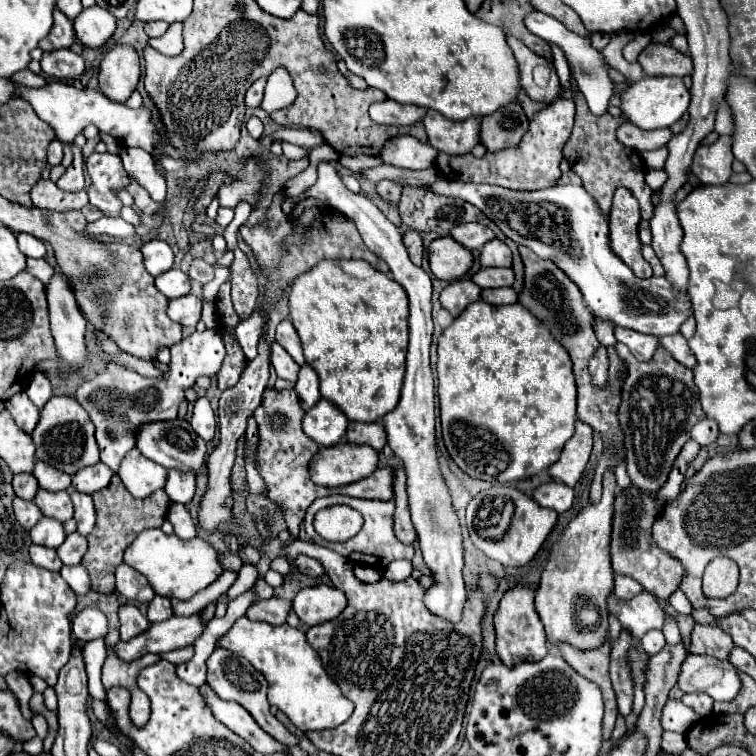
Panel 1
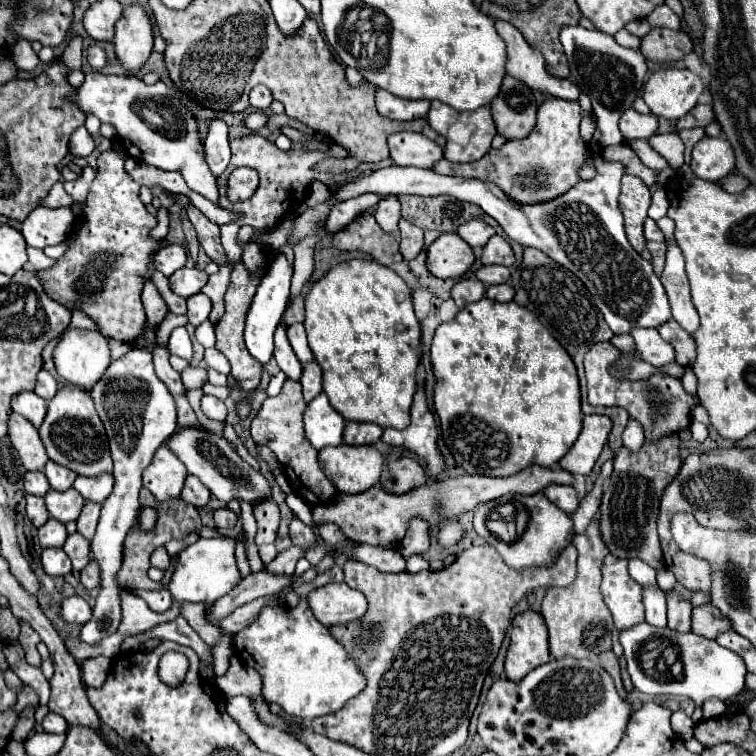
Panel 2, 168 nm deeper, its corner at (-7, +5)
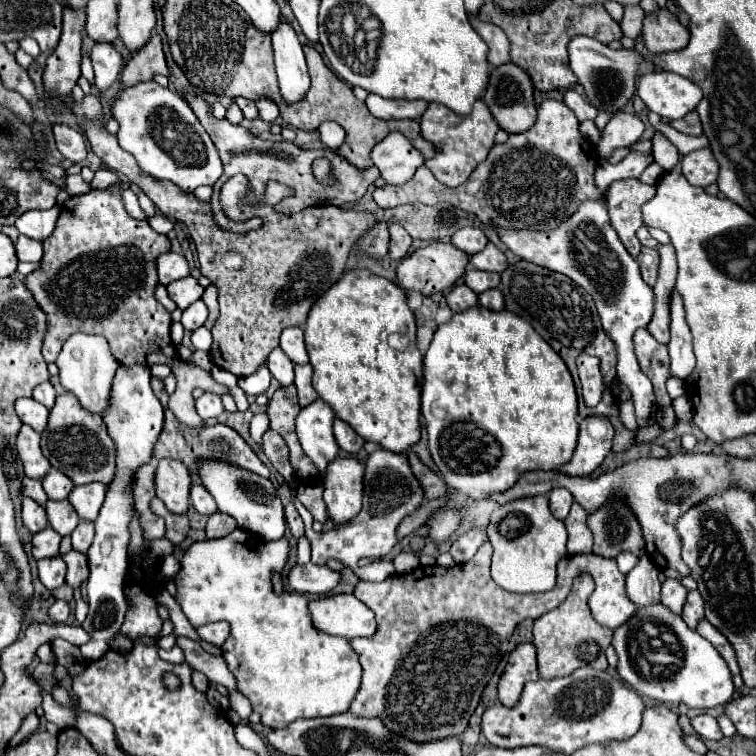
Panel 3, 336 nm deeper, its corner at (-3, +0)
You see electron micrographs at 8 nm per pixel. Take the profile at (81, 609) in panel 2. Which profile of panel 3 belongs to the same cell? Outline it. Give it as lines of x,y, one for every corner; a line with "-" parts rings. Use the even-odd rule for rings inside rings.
55,601
49,607
49,619
53,623
65,623
67,617
69,617
69,605
67,605
67,601

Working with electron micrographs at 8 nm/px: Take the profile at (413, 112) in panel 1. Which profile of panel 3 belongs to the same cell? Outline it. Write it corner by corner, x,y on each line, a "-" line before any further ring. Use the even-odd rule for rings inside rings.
379,95
367,97
369,111
379,119
419,119
427,107
427,101
403,101
403,99
385,99

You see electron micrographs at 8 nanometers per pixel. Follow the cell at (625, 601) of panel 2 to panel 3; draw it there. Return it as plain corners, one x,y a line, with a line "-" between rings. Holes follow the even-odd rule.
483,543
481,549
469,563
455,567
427,565
417,567
411,573
397,573
387,577
381,583
359,581
355,587
355,597
363,601
369,609
373,609
377,617
377,633
373,637
353,639
351,645
359,655
363,667
363,681
357,693
357,699
351,705
351,713
365,717
379,717
391,731
401,735
409,735
409,739
439,739
449,735
461,735
473,715
483,689
487,687
491,675
495,673
503,653
499,653
499,643
507,643
519,625
525,619
537,619
543,613
559,607
567,593
571,591
571,583
577,573
589,573
595,581
595,591
589,599
591,613
595,621
603,627
617,629
629,615
633,615
635,605
625,593
625,575
617,571
615,559
605,559
595,553
587,555
569,555
559,561
559,577
557,585
545,593
511,593
501,589
489,573
493,547
491,543

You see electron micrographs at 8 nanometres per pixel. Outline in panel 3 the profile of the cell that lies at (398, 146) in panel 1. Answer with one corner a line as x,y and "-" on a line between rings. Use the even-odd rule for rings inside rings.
389,133
371,149
371,161
379,169
381,179
389,185
407,183
417,167
423,165
423,155
401,133

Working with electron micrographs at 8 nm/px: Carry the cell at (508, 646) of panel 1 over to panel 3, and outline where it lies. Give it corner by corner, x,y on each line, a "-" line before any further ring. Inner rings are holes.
523,643
509,655
505,673
501,675
499,687
497,687
501,705
513,707
513,703
519,701
519,695
521,695
525,683
539,679
535,653
537,651
531,643

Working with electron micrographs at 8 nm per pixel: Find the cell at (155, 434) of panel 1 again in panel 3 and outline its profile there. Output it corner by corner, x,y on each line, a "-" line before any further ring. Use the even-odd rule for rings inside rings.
217,461
201,463
199,479
217,501
219,511
233,515
241,529
253,531
255,535
261,535
265,541
275,541
285,535
287,523
283,515
283,503
275,485
269,479
261,479
259,475
253,475
245,469
229,467
227,463
217,463

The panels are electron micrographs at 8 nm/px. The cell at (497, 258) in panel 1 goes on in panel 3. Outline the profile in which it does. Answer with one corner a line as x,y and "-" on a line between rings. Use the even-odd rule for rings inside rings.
487,243
487,247
481,253
475,253
471,257
471,265
481,271
503,273
507,269
507,257
493,243

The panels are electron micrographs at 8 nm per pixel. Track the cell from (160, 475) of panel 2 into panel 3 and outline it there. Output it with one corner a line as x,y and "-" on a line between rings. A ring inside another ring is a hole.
163,459
155,475
157,497
167,505
171,513
185,515
189,509
189,489
191,475
185,471
185,465
175,459

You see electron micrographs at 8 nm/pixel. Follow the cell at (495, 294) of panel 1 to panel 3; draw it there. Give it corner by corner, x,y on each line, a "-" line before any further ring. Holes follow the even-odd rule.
489,289
479,295
479,305
491,311
501,311
503,309
503,295
499,289

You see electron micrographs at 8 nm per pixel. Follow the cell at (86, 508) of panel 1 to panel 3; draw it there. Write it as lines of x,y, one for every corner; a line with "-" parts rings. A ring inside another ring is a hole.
79,521
79,525
77,525
77,527
75,527
75,531
71,533
73,549
75,549
75,551
81,551
81,553
87,553
87,549
89,549
89,547
91,547
91,543
93,543
93,535
95,535
93,523

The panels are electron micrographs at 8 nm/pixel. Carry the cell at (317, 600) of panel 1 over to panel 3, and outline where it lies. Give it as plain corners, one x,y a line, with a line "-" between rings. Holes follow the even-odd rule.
331,595
309,601
313,623
327,635
345,639
371,637
377,629
375,613
355,595

